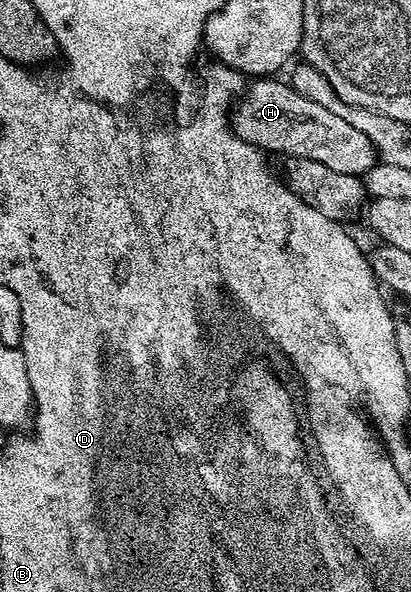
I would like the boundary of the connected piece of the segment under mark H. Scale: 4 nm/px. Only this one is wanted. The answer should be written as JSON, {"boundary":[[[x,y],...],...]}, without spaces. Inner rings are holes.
{"boundary":[[[281,78],[254,79],[236,101],[231,123],[234,133],[239,138],[243,138],[248,144],[254,144],[269,154],[282,152],[285,158],[311,159],[314,162],[323,163],[330,170],[360,178],[379,163],[379,149],[373,145],[371,138],[367,138],[367,134],[363,134],[363,130],[355,130],[352,119],[342,114],[331,114],[327,106],[319,106],[319,102],[311,102],[311,98],[303,98],[303,94],[293,89],[292,83],[285,81],[284,84],[277,79]]]}

